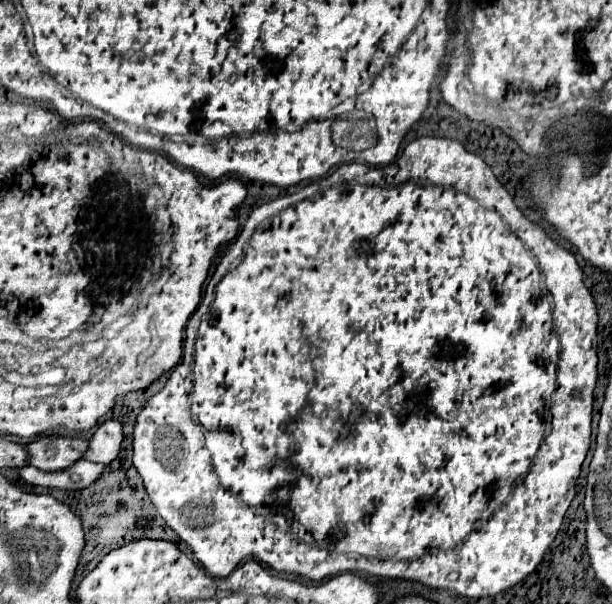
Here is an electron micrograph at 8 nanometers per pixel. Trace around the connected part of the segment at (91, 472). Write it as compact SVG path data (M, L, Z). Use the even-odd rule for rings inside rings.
M87 459L77 461L73 467L57 473L43 473L37 467L23 467L19 469L21 477L35 487L49 487L49 489L65 489L65 491L81 491L93 485L105 471L105 465L91 463Z

